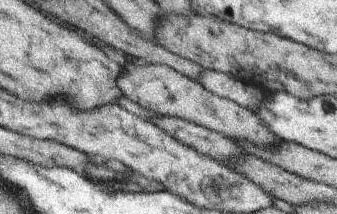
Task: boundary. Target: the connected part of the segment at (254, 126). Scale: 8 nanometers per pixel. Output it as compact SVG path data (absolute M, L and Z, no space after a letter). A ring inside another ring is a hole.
M147 64L143 68L129 66L125 72L127 74L117 78L117 88L123 92L125 98L143 109L154 112L157 116L179 118L179 120L185 120L191 124L195 123L201 128L212 130L227 138L249 140L257 148L269 148L275 142L280 142L265 128L265 124L261 124L261 120L255 114L251 114L250 110L231 100L211 94L198 82L179 74L169 66L163 66L163 64L157 64L157 66Z

